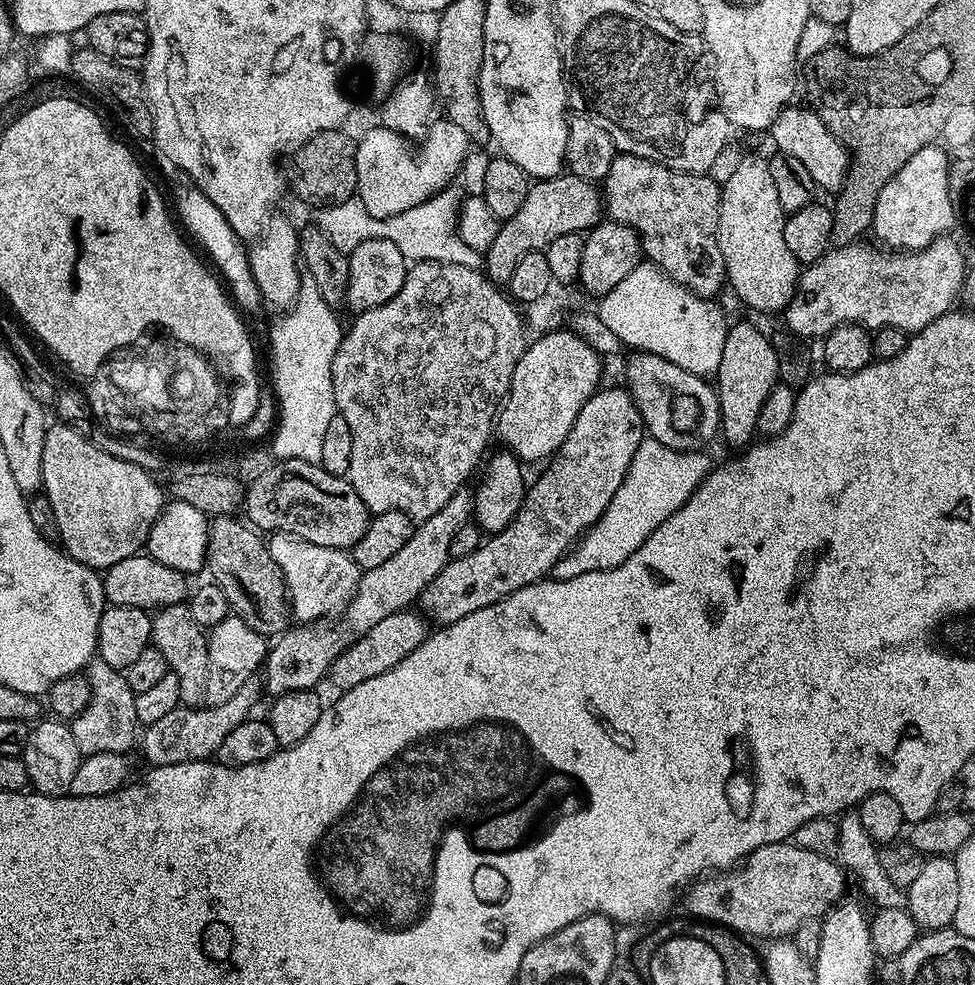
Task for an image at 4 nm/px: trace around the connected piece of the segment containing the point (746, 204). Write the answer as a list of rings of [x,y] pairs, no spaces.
[[[744,156],[732,168],[732,173],[722,180],[720,189],[720,221],[718,234],[720,235],[720,249],[724,259],[724,274],[727,287],[748,308],[756,312],[783,313],[788,307],[790,298],[794,298],[796,284],[800,281],[802,266],[790,254],[786,247],[784,222],[786,213],[778,203],[778,189],[770,178],[770,166],[767,159],[760,156]]]

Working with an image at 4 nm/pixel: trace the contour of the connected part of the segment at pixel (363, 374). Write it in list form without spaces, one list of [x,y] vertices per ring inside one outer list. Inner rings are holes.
[[[422,261],[409,267],[402,282],[402,290],[398,290],[398,294],[390,298],[390,302],[382,302],[382,306],[374,306],[359,313],[355,317],[352,329],[349,327],[343,333],[341,345],[338,346],[333,360],[334,402],[338,415],[346,418],[346,426],[350,426],[350,439],[354,441],[350,449],[350,470],[346,479],[352,483],[354,490],[358,490],[358,498],[366,502],[369,513],[401,512],[414,522],[430,518],[438,514],[438,510],[442,510],[442,506],[446,506],[450,498],[454,498],[458,489],[469,483],[467,480],[471,478],[472,471],[478,466],[481,467],[485,459],[484,451],[488,448],[488,439],[493,439],[494,436],[494,425],[500,405],[508,395],[510,378],[514,378],[514,366],[518,366],[518,358],[522,358],[526,347],[524,324],[516,311],[517,305],[493,284],[481,269],[443,264],[442,261]]]

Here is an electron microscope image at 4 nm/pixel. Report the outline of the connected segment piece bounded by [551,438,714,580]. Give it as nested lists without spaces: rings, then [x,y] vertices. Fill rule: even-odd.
[[[645,438],[638,450],[634,450],[634,462],[630,462],[630,470],[626,470],[626,478],[622,478],[618,494],[614,494],[610,506],[606,506],[606,514],[602,514],[602,518],[598,518],[598,522],[594,522],[594,526],[580,537],[572,551],[552,567],[551,575],[555,579],[565,580],[578,578],[578,574],[590,574],[594,570],[611,570],[614,566],[622,566],[622,562],[626,562],[626,558],[630,558],[630,554],[634,554],[634,550],[638,550],[638,546],[642,546],[642,542],[646,542],[646,538],[650,538],[650,534],[654,534],[654,530],[658,530],[658,526],[662,526],[662,522],[666,522],[666,518],[670,518],[674,510],[681,508],[690,494],[694,494],[694,490],[698,490],[698,486],[708,477],[714,467],[714,460],[708,454],[704,450],[670,450],[670,446],[662,446],[662,442]]]

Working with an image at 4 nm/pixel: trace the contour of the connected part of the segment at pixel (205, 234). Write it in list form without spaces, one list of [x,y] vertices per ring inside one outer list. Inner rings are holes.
[[[185,184],[176,196],[176,208],[174,210],[187,232],[187,235],[199,246],[206,250],[210,256],[209,261],[219,272],[223,281],[227,284],[231,299],[237,307],[237,311],[245,315],[247,319],[260,319],[265,312],[265,303],[259,286],[253,276],[250,264],[249,249],[247,243],[241,239],[238,234],[234,233],[234,228],[230,222],[226,221],[226,216],[222,214],[218,206],[210,198],[206,197],[204,192],[199,188]],[[191,236],[193,237],[191,237]],[[199,243],[199,244],[198,244]]]

